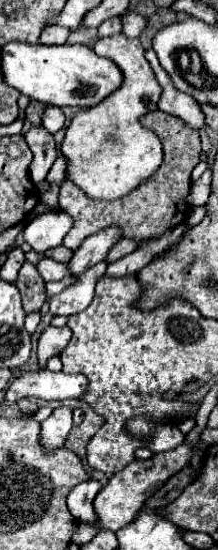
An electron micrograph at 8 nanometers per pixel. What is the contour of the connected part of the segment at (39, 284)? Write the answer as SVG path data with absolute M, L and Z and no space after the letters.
M28 261L22 265L16 287L20 289L26 313L42 309L42 305L46 303L46 287L44 287L44 281L42 281L36 265L32 265Z

